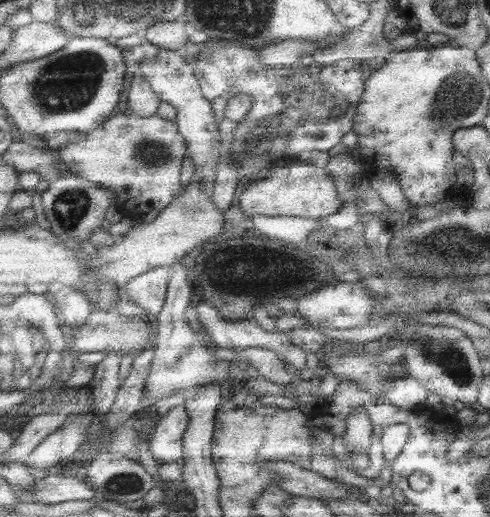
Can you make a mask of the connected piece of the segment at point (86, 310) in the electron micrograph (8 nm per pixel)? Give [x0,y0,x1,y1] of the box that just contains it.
[49,282,95,330]

